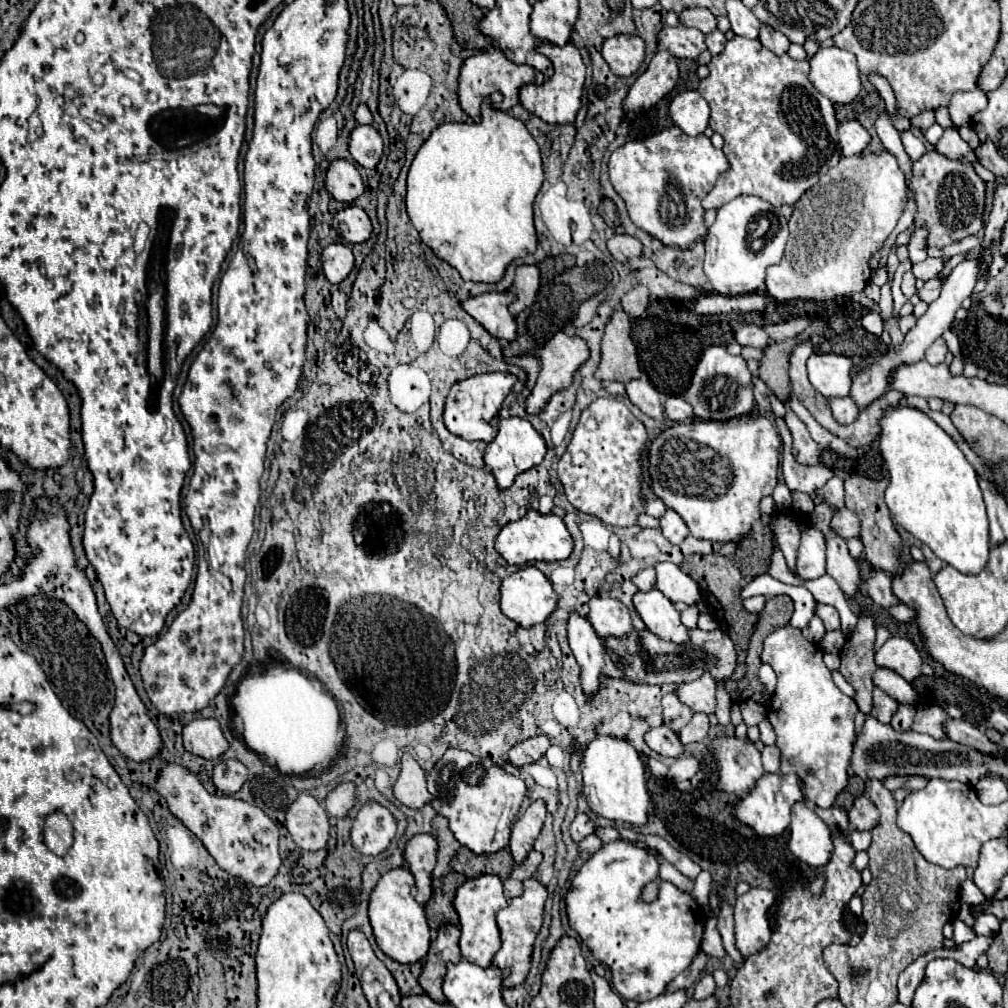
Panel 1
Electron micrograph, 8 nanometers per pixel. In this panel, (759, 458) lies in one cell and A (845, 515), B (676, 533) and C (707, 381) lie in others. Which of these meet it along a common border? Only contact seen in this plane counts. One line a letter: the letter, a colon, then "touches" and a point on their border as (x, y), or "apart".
A: apart
B: touches (681, 517)
C: touches (724, 420)

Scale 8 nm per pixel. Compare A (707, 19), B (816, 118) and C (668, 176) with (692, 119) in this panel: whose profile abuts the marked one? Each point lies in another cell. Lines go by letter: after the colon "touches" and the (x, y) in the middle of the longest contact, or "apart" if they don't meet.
A: apart
B: touches (707, 103)
C: touches (686, 133)

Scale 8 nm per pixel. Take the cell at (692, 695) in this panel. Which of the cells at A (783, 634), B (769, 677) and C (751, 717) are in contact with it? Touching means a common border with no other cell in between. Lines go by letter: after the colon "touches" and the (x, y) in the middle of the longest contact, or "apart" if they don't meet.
A: apart
B: apart
C: apart

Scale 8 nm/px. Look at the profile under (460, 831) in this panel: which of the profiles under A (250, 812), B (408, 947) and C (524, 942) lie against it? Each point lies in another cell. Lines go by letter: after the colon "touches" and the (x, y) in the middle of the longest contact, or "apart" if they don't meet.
A: apart
B: apart
C: apart

